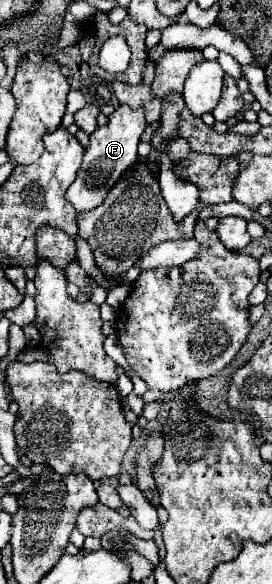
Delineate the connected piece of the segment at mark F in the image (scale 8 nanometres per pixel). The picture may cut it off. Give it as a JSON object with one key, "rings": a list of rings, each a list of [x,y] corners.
{"rings":[[[118,105],[114,109],[114,113],[108,117],[108,123],[104,127],[98,127],[92,135],[90,135],[90,145],[84,153],[84,161],[82,161],[82,167],[76,175],[76,181],[68,187],[66,191],[66,197],[68,201],[74,205],[74,209],[80,213],[80,211],[90,211],[94,207],[98,207],[104,197],[106,197],[106,191],[120,179],[120,175],[130,167],[134,165],[138,153],[136,153],[136,147],[138,147],[138,141],[140,141],[140,135],[144,133],[146,129],[146,119],[144,119],[144,111],[142,107],[138,109],[132,109],[130,105]]]}

